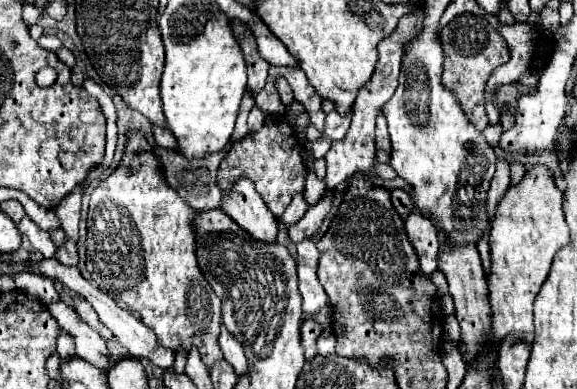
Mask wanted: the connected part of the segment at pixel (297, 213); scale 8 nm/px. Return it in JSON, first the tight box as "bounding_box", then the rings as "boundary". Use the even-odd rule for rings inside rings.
{"bounding_box":[279,192,309,226],"boundary":[[[295,192],[291,204],[287,206],[287,210],[283,212],[283,216],[281,216],[279,220],[281,220],[283,224],[291,226],[293,222],[297,222],[297,220],[307,212],[307,208],[309,208],[309,204],[307,204],[307,200],[305,200],[305,192]]]}

